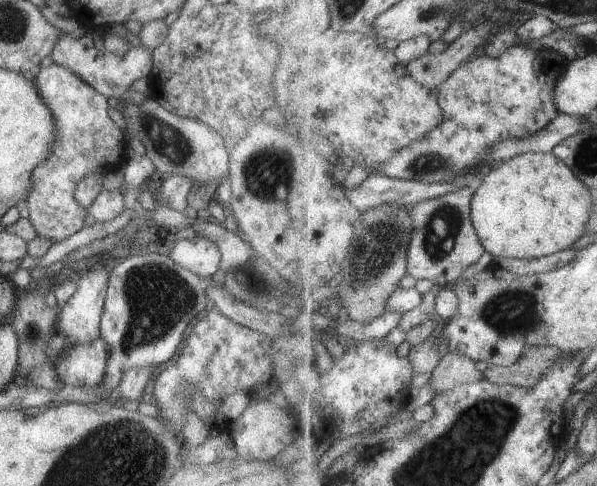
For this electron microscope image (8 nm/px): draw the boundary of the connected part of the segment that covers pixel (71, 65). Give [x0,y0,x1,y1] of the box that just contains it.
[50,32,151,98]

